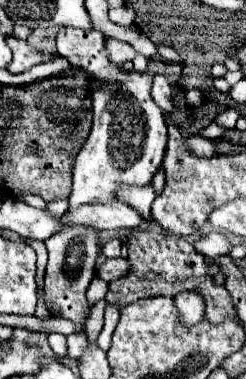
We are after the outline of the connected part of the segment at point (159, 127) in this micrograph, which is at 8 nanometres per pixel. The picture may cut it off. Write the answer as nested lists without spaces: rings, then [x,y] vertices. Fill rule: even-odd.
[[[60,28],[58,34],[56,34],[56,48],[58,48],[58,54],[62,58],[66,58],[70,62],[70,66],[86,72],[92,80],[90,80],[90,96],[92,96],[92,106],[94,106],[94,124],[92,124],[92,130],[90,130],[90,136],[84,144],[84,148],[78,152],[76,156],[76,162],[74,162],[74,186],[72,186],[72,194],[70,194],[70,210],[80,206],[80,204],[88,204],[88,202],[110,202],[114,200],[114,194],[120,202],[126,202],[130,204],[132,208],[136,208],[140,212],[140,216],[146,220],[146,222],[152,222],[152,214],[150,214],[150,206],[156,198],[156,192],[152,186],[146,186],[152,182],[152,176],[162,168],[162,160],[164,160],[164,154],[166,154],[166,142],[168,142],[168,132],[166,132],[166,120],[164,120],[164,114],[160,112],[160,108],[156,108],[156,102],[152,100],[150,96],[150,88],[152,88],[152,76],[146,74],[146,72],[136,72],[136,70],[124,70],[120,64],[112,64],[110,56],[108,56],[108,50],[106,50],[106,36],[98,30],[80,30],[80,28]],[[134,184],[140,184],[144,188],[120,188],[120,186],[134,186]],[[120,188],[120,192],[116,192]]]

